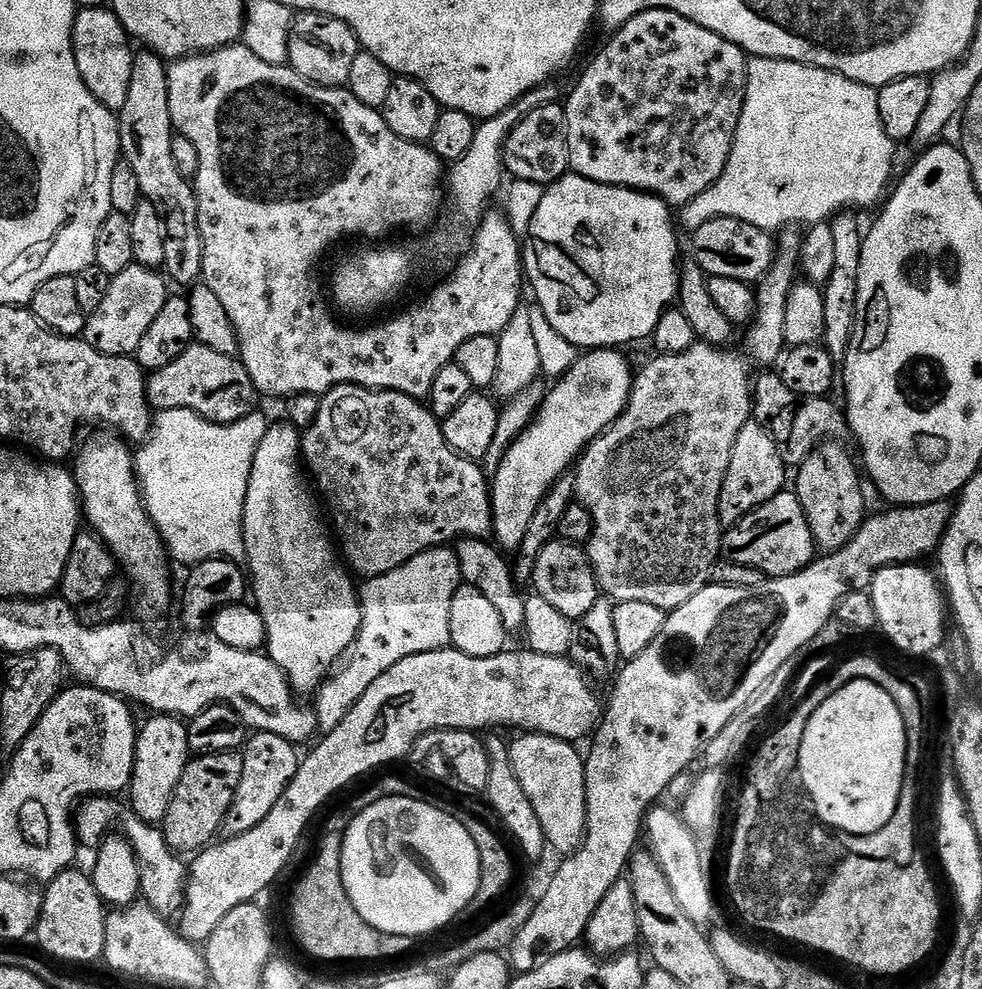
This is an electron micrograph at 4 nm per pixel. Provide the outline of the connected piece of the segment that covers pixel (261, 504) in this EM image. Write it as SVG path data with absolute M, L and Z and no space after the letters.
M272 422L272 423L269 423L269 426L268 426L268 429L267 429L267 430L266 430L266 434L262 434L262 442L258 442L258 446L257 446L257 447L256 447L256 452L255 452L255 453L254 453L254 455L253 455L253 456L252 456L252 473L251 473L251 474L250 474L250 482L249 482L249 483L248 483L248 493L247 493L247 494L246 494L246 506L245 506L245 507L244 507L244 545L245 545L245 546L246 546L246 568L247 568L247 571L248 571L248 572L249 572L249 573L250 573L250 592L251 592L251 595L252 595L252 596L253 596L253 594L254 594L254 595L256 595L256 600L255 600L255 599L254 599L254 604L255 604L255 607L256 607L256 608L257 608L257 609L258 609L258 611L259 611L259 613L260 613L260 617L261 617L261 618L262 618L262 622L263 622L263 623L264 623L264 634L265 634L265 637L266 637L266 655L267 655L267 656L268 656L268 657L269 657L269 659L271 659L271 660L272 660L272 661L273 661L273 663L275 663L275 664L276 664L276 665L277 665L277 667L279 667L279 668L280 668L280 669L281 669L281 671L283 671L283 672L284 672L284 677L286 677L286 678L287 678L287 680L288 680L288 685L290 685L290 686L291 686L291 688L292 688L292 691L293 691L293 692L295 692L295 693L297 693L297 694L303 694L303 692L310 692L310 694L312 694L312 693L315 693L315 692L316 692L316 691L317 691L317 689L318 689L318 688L319 688L319 687L320 687L320 685L321 685L321 684L322 684L322 683L323 683L323 682L324 682L324 681L325 681L325 680L327 680L327 679L328 679L328 678L329 678L329 676L330 676L330 673L331 673L331 672L332 672L332 671L333 671L333 668L334 668L334 665L333 665L333 666L332 666L332 663L334 663L334 662L335 662L335 660L336 660L336 659L338 659L338 658L339 658L339 656L340 656L340 655L341 655L341 656L340 656L340 658L339 658L339 660L340 660L340 659L341 659L341 657L343 657L343 656L344 656L344 655L345 655L345 653L347 653L347 652L348 652L348 651L349 651L349 649L350 649L350 647L351 647L351 646L352 646L352 643L354 643L354 641L355 641L355 638L356 638L356 635L357 635L357 634L358 634L358 632L359 632L359 626L360 626L360 608L361 608L361 605L360 605L360 598L359 598L359 595L358 595L358 588L357 588L357 585L356 585L356 584L354 584L354 585L352 585L352 580L353 580L353 577L352 577L352 576L351 576L351 575L350 575L350 572L349 572L349 569L348 569L348 568L347 568L347 567L346 567L346 564L345 564L345 561L344 561L344 560L343 560L343 559L342 559L342 556L341 556L341 553L340 553L340 552L339 552L339 551L338 551L338 548L337 548L337 545L336 545L336 544L335 544L335 543L334 543L334 540L333 540L333 537L332 537L332 536L331 536L331 535L330 535L330 528L329 528L329 525L328 525L328 524L327 524L327 523L326 523L326 520L325 520L325 524L326 524L326 525L324 525L324 520L323 520L323 518L322 518L322 517L320 517L320 512L319 512L319 510L318 510L318 509L316 509L316 500L317 500L317 497L316 497L316 496L315 496L315 495L314 495L314 492L313 492L313 489L312 489L312 488L311 488L311 487L310 487L310 484L309 484L309 481L308 481L308 480L307 480L307 479L306 479L306 476L305 476L305 473L304 473L304 472L303 472L303 471L302 471L302 453L301 453L301 451L300 451L300 441L301 441L301 439L302 439L302 432L301 432L301 429L298 429L298 428L296 428L296 427L295 427L295 426L293 426L293 424L290 424L290 423L287 423L287 422L281 422L281 424L276 424L276 422Z

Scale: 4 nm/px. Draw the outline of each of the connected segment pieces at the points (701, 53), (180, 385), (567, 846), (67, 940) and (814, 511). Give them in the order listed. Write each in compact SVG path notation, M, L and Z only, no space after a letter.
M661 8L630 18L613 36L589 62L564 104L571 171L599 184L651 192L670 206L688 204L726 170L748 93L749 57L714 30Z
M192 343L175 362L151 373L148 381L148 403L156 412L190 410L215 424L233 424L246 418L257 407L258 393L250 374L239 359L217 354L210 346Z
M535 734L517 735L516 741L508 744L508 760L514 774L542 822L544 839L560 851L571 854L584 843L588 835L586 822L586 778L584 777L585 757L575 743L559 740L553 736Z
M73 866L47 881L43 889L42 914L34 933L34 940L40 943L40 948L44 951L41 953L65 965L99 961L106 946L106 922L109 913L104 899L98 894L91 875L87 871L79 872L78 869L79 867Z
M840 442L819 444L802 461L795 473L796 497L799 498L802 510L806 514L817 549L824 554L836 552L842 546L846 546L846 542L854 538L854 534L864 525L866 519L866 511L864 512L866 497L861 469L858 464L856 469L851 454L836 443Z

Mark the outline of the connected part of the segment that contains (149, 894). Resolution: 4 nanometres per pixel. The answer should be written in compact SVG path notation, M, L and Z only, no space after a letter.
M108 794L89 796L87 800L79 801L74 812L76 826L76 839L89 850L99 848L105 836L113 831L112 828L120 820L119 831L125 840L132 844L136 852L138 866L140 867L140 895L154 910L165 914L179 913L184 906L184 885L186 883L186 864L181 857L172 851L172 847L166 842L163 827L148 824L138 814L126 810L119 804L119 799Z

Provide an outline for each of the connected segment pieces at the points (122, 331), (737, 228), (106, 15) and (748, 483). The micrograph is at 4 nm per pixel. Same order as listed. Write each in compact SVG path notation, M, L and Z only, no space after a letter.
M134 262L122 270L122 274L112 277L106 298L98 305L98 310L87 317L82 339L102 354L135 357L138 342L142 342L146 329L152 325L162 306L166 306L169 295L169 281L157 269L143 268Z
M714 218L707 220L702 226L698 226L696 232L691 233L694 258L705 276L717 276L718 278L738 278L742 282L755 285L763 280L766 273L772 268L776 261L776 240L773 233L767 228L750 226L750 222L742 222L738 218Z
M111 7L79 9L72 31L72 45L78 74L82 74L82 82L86 82L90 94L94 94L102 106L118 114L122 106L126 106L126 97L130 95L134 44Z
M755 422L742 426L742 434L738 434L738 442L734 442L730 470L726 470L720 495L721 525L725 529L733 528L743 516L750 514L758 506L770 502L770 498L774 498L779 492L785 491L784 472L786 473L784 457L780 455L772 435Z

